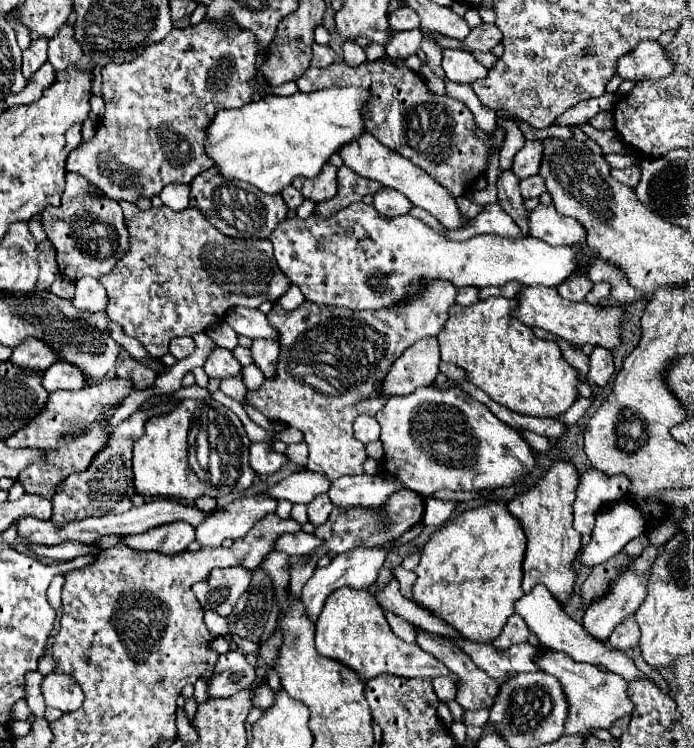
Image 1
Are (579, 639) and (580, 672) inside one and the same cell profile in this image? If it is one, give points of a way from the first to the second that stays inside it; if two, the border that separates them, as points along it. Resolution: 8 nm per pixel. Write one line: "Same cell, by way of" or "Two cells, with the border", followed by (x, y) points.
Two cells, with the border (545, 649), (564, 652), (566, 655), (572, 656), (572, 659), (575, 659), (576, 661), (591, 663), (592, 665), (600, 666)

